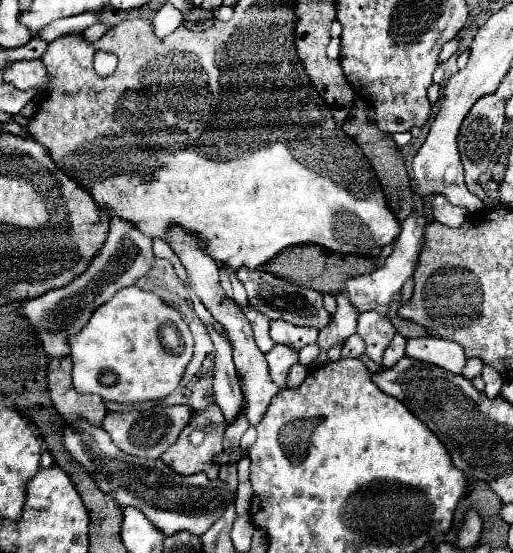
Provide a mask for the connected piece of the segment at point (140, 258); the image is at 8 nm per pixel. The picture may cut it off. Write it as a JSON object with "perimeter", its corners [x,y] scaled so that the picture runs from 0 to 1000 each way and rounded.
{"perimeter":[[[218,394],[211,430],[168,485],[168,492],[144,503],[125,521],[97,524],[62,542],[43,542],[35,550],[35,568],[58,579],[58,586],[66,590],[66,604],[82,618],[94,647],[125,647],[136,640],[133,611],[140,604],[152,604],[168,590],[179,564],[211,546],[234,521],[257,517],[269,503],[288,495],[300,481],[300,470],[304,463],[296,456],[296,434],[285,430],[269,412],[261,416],[250,401]]]}

